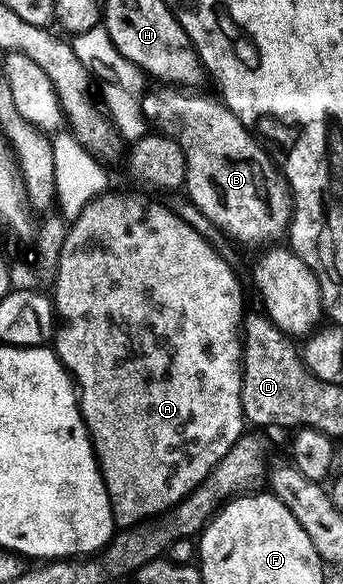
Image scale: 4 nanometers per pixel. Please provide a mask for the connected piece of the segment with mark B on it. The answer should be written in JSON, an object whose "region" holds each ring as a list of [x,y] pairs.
{"region":[[[158,88],[155,94],[143,93],[142,112],[154,122],[159,131],[179,142],[186,160],[186,195],[193,204],[200,208],[210,222],[225,233],[230,240],[239,245],[273,245],[274,240],[282,237],[289,229],[293,215],[293,198],[290,196],[289,183],[279,165],[263,143],[247,129],[246,125],[235,116],[217,97],[201,98],[198,92],[183,92],[178,88]]]}

